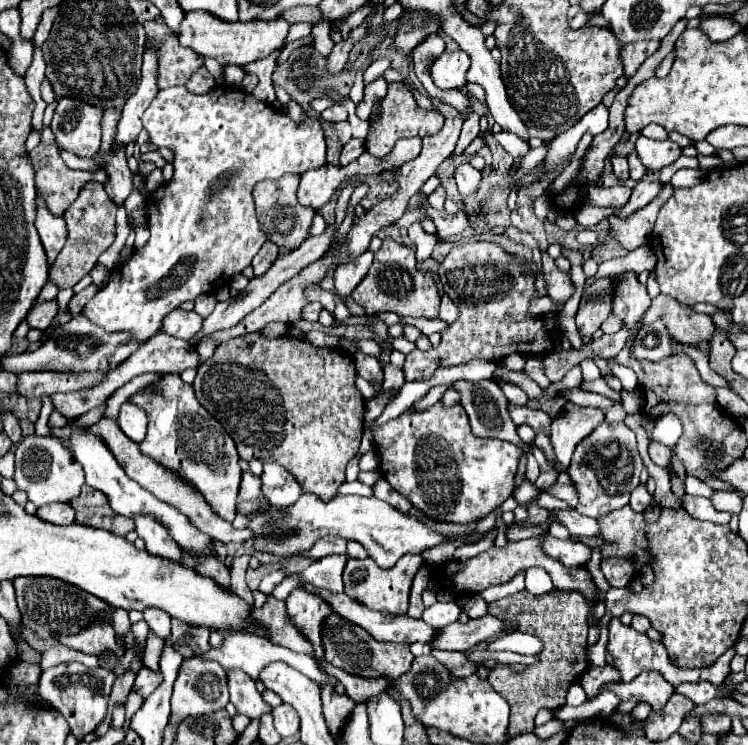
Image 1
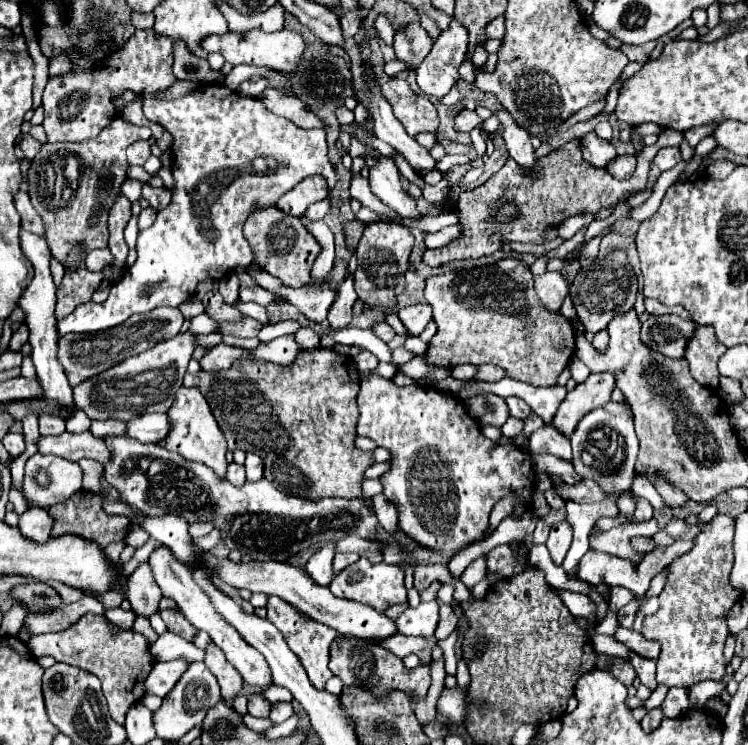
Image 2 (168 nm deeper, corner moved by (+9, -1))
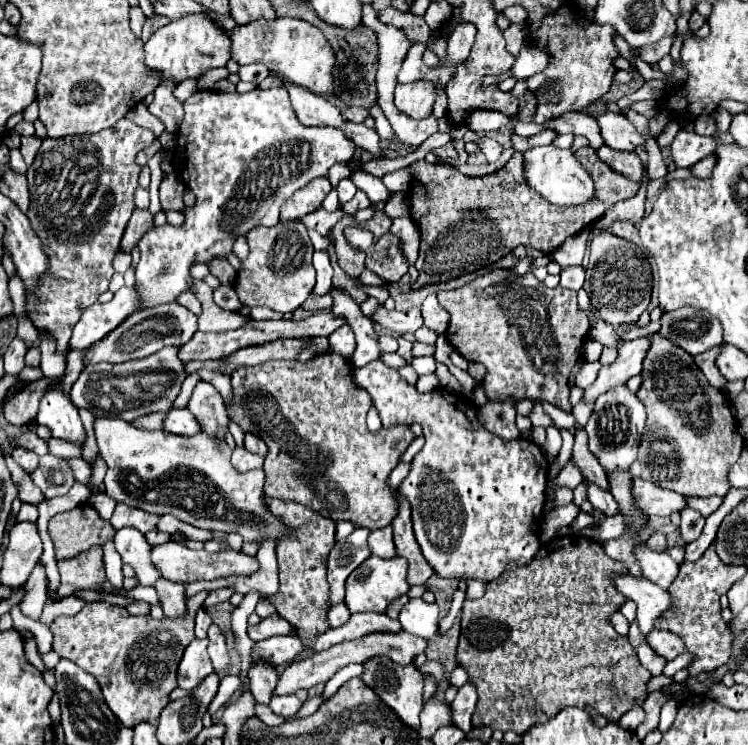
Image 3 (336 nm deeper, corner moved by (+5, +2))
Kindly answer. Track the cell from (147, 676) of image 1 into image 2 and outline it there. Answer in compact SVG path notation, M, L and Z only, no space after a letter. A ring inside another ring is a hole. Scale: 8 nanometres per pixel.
M183 659L155 663L155 667L151 669L151 673L145 679L147 693L155 693L159 697L165 697L177 685L177 679L181 679L181 675L185 673L185 667L189 667L189 663Z

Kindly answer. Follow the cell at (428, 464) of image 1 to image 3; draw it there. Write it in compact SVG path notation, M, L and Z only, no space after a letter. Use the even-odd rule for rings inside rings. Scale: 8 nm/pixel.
M379 360L369 362L363 368L353 366L353 378L371 394L383 428L391 428L397 424L421 424L423 428L425 446L413 458L411 472L401 482L399 494L403 494L411 504L415 538L433 570L449 578L479 578L483 582L491 582L501 576L501 572L505 572L509 564L529 564L541 548L539 526L547 488L545 452L529 438L503 442L501 438L491 436L489 432L485 432L485 428L481 428L477 420L477 408L471 400L467 402L461 394L447 392L445 388L437 388L425 394L417 392L413 384L407 384L397 374L397 370L385 366Z

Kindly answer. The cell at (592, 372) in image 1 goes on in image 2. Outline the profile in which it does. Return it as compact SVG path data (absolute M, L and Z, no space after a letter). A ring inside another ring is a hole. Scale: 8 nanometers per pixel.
M573 357L571 359L571 363L569 363L569 371L571 371L571 377L577 381L577 383L581 383L581 381L585 381L587 377L589 377L589 367L585 367L585 363L581 363L577 357Z

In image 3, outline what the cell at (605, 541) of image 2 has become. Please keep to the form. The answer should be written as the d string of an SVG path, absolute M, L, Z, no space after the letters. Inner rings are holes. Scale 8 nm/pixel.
M645 544L635 546L633 556L639 568L643 570L643 574L665 590L671 586L671 582L675 580L679 572L679 564L673 558L669 558L665 552L655 552Z

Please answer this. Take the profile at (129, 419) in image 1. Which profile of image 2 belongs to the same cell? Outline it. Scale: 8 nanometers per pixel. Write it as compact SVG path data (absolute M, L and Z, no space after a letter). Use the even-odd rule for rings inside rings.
M149 413L139 415L127 423L127 435L139 439L141 443L157 443L169 433L169 415L167 413Z

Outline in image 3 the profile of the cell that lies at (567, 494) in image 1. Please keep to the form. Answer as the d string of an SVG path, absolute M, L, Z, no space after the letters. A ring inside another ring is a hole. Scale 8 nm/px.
M633 478L631 482L631 496L635 510L651 516L669 516L671 512L681 512L685 508L685 496L677 492L669 492L661 486L655 486L647 480Z

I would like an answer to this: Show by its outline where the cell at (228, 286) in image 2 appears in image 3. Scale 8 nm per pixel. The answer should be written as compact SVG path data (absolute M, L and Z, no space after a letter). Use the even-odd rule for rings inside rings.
M262 306L251 308L250 315L253 320L265 320L265 318L267 320L278 320L283 317L283 314Z

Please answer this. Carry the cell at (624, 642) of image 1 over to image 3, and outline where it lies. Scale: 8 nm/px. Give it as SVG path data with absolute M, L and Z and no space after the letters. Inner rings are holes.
M665 630L649 632L645 636L645 642L651 646L653 652L657 652L659 656L663 656L667 660L673 660L675 656L679 656L685 650L681 640L677 640L677 636L673 636L671 632L665 632Z

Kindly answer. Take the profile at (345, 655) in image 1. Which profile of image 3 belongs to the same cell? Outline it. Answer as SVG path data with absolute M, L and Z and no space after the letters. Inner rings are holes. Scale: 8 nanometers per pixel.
M373 656L371 660L363 662L363 674L359 676L389 708L397 712L397 716L409 724L411 728L419 728L419 712L423 704L423 674L413 666L401 666L387 656Z

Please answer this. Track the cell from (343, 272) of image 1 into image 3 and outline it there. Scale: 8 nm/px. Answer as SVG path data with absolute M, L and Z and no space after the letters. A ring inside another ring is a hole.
M343 324L339 326L331 336L329 336L329 344L331 344L331 350L345 356L347 360L351 360L353 356L353 350L355 350L355 336L353 336L353 330L349 328L349 324Z

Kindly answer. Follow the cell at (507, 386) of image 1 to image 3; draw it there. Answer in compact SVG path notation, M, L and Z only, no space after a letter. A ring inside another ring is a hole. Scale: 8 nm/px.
M535 404L535 406L533 406L533 410L531 410L529 418L531 418L533 426L549 426L549 424L551 424L551 418L543 412L543 408L541 408L539 404Z

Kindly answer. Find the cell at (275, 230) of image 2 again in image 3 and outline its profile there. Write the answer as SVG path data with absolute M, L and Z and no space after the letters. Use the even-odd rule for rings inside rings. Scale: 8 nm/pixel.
M299 220L279 222L271 228L257 226L247 234L249 258L243 260L243 268L235 280L235 292L247 306L267 306L279 314L291 312L311 294L315 286L315 268L311 264L313 244L307 234L307 226Z

